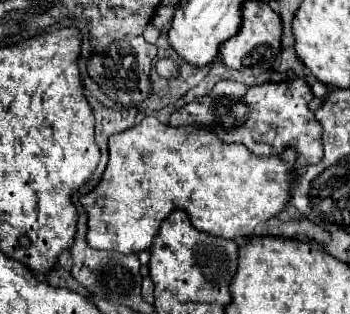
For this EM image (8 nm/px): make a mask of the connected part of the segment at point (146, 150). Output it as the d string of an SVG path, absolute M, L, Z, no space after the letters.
M144 117L132 129L112 135L108 149L110 159L100 183L90 193L80 195L80 205L88 213L86 243L92 249L118 251L124 255L146 251L160 231L160 223L174 209L186 211L192 225L202 233L228 239L250 237L258 225L276 217L290 201L292 149L286 149L282 157L258 157L242 145L222 145L222 141L214 141L214 133L206 133L206 129L178 129L160 123L156 117Z

